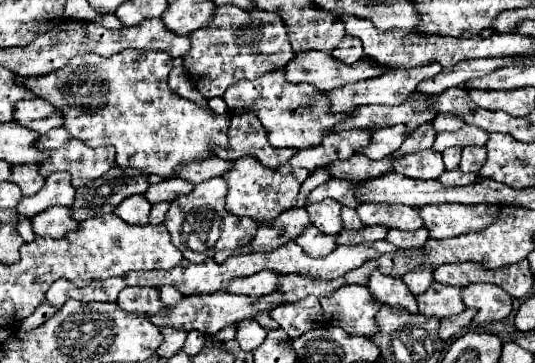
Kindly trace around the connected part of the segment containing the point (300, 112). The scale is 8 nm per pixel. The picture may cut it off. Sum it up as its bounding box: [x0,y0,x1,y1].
[224,71,348,149]

